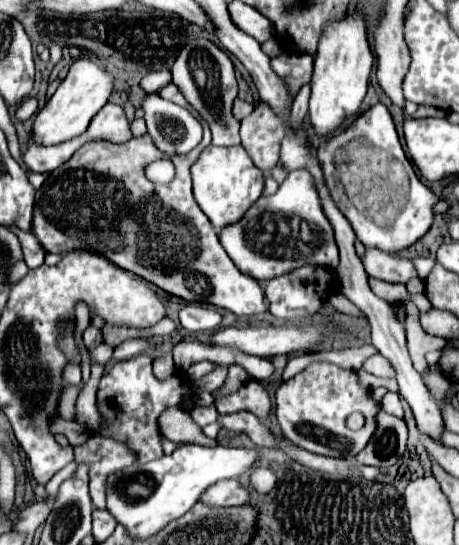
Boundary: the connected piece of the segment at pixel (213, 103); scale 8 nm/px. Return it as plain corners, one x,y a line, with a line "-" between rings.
209,40
189,42
177,56
173,68
173,84
181,90
187,102
201,114
209,124
215,146
235,146
241,144
240,122
233,116
233,102
237,98
237,78
229,56

